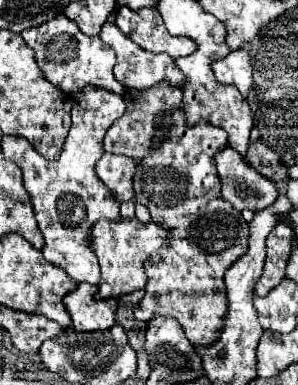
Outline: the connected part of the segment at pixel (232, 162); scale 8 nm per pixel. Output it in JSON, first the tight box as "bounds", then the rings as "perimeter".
{"bounds":[215,147,279,211],"perimeter":[[[231,147],[215,155],[221,179],[221,199],[229,201],[237,211],[261,211],[279,195],[275,183],[249,167],[249,163]]]}

